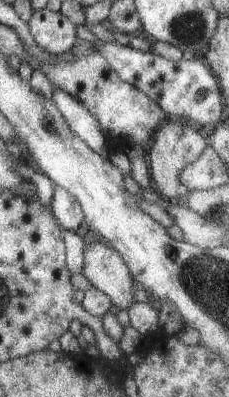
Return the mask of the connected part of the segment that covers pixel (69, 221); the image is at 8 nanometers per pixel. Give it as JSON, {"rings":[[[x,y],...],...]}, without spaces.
{"rings":[[[54,184],[51,207],[57,220],[66,230],[79,230],[81,224],[86,222],[86,214],[81,202],[63,186]]]}

